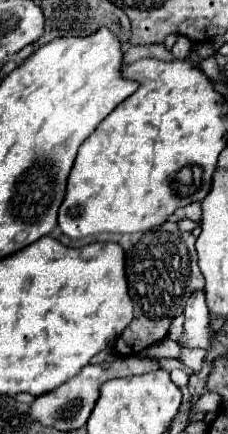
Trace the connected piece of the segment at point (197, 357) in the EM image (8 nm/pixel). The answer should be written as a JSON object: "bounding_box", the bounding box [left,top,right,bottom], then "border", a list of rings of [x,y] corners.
{"bounding_box":[181,347,206,372],"border":[[[181,347],[181,362],[184,366],[198,372],[201,369],[202,363],[206,356],[204,349],[188,349]]]}

